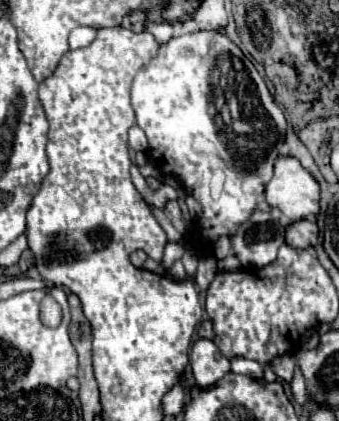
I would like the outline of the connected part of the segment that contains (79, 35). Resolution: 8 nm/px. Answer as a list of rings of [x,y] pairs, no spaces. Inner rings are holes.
[[[77,28],[71,32],[69,36],[69,46],[71,48],[83,48],[83,46],[89,46],[93,40],[95,40],[95,30],[89,30],[89,28]]]

